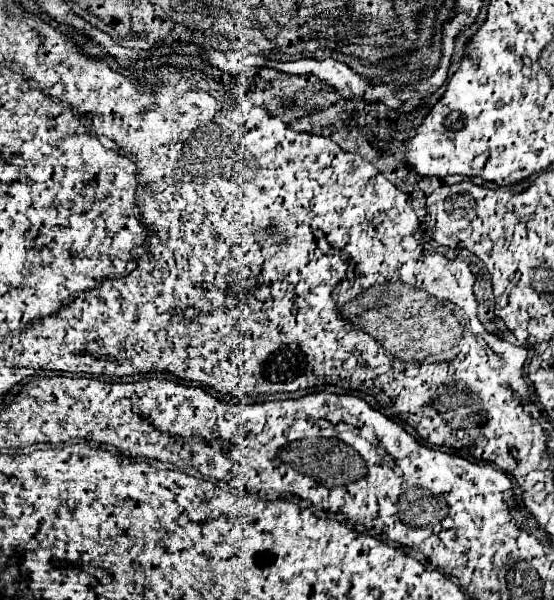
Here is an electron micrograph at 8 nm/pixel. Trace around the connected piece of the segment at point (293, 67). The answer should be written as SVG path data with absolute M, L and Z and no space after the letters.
M299 59L299 61L263 61L267 67L281 69L285 73L305 75L311 73L319 77L321 81L337 87L345 99L349 97L365 97L369 89L369 81L363 79L359 73L355 73L347 63L335 61L335 59Z

